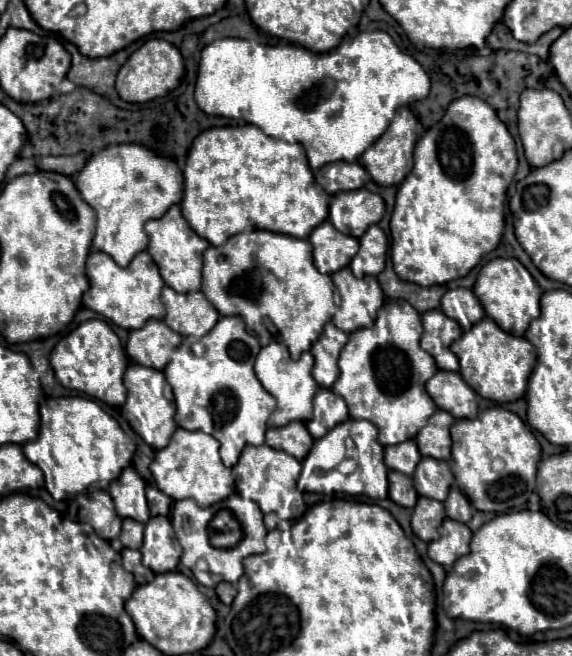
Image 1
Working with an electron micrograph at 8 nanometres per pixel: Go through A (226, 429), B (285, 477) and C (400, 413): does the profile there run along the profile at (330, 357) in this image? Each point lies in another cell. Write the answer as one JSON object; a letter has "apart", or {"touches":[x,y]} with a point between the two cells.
{"A":"apart","B":"apart","C":{"touches":[337,362]}}

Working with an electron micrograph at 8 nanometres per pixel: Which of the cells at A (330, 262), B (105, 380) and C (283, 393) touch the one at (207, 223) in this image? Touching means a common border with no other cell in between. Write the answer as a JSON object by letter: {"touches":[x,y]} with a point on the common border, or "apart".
{"A":{"touches":[314,227]},"B":"apart","C":"apart"}

